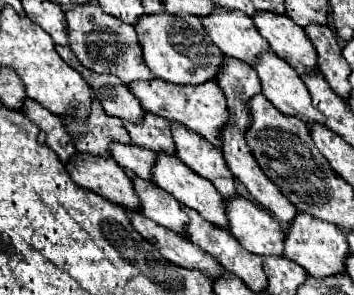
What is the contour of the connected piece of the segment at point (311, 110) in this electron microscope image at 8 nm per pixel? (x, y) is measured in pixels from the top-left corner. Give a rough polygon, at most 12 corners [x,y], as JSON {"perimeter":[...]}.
{"perimeter":[[266,50],[254,62],[262,94],[284,114],[324,122],[286,60]]}

